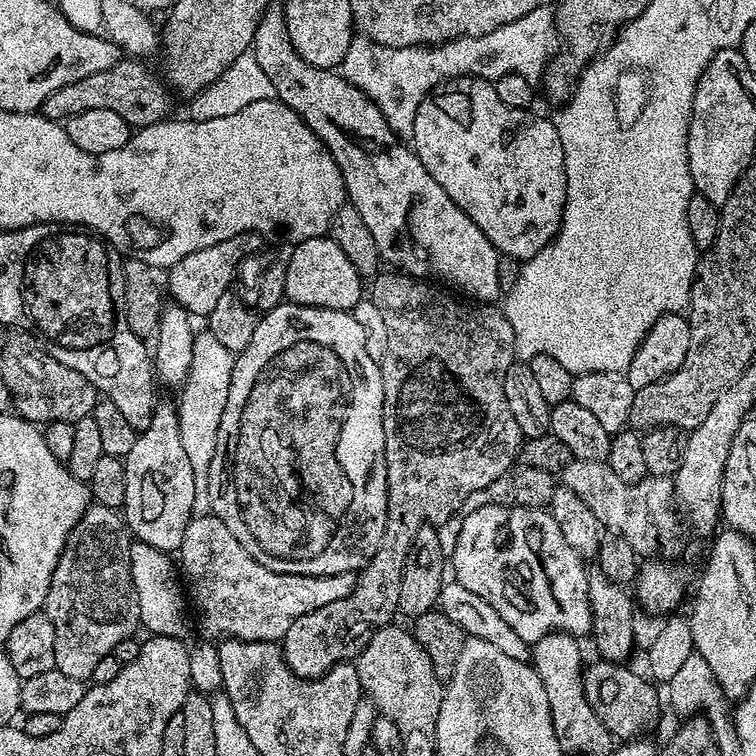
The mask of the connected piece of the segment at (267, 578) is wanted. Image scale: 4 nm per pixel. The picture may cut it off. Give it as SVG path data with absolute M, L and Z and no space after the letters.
M211 514L193 515L186 526L178 549L178 568L186 585L187 599L198 620L200 615L205 630L212 636L250 642L283 641L286 630L302 614L346 598L355 588L357 577L354 572L307 576L270 570L226 530L226 522Z

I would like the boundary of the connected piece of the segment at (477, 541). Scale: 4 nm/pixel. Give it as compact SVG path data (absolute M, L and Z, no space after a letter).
M500 503L483 504L460 520L458 542L450 554L451 575L466 586L466 590L478 594L482 602L490 602L490 606L502 614L502 619L514 630L514 634L518 634L518 638L529 646L552 633L587 637L592 630L592 611L588 597L589 569L585 557L566 546L566 538L562 538L562 530L558 530L558 522L554 522L551 511L519 506L507 508Z

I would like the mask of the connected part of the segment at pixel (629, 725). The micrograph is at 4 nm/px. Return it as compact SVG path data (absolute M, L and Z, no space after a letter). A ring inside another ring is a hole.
M601 659L595 663L589 663L584 669L586 702L590 702L594 714L602 718L602 726L606 726L617 741L627 742L643 737L647 733L644 731L654 727L660 716L662 696L656 693L657 685L651 679L643 680L638 673L624 668L628 666L623 663Z

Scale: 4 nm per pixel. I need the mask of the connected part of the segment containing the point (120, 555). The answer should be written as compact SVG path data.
M97 504L89 505L87 511L84 512L83 518L79 520L72 528L71 534L68 535L67 544L64 547L55 567L54 574L51 576L50 590L44 599L43 612L50 618L50 622L54 622L54 662L56 668L62 674L70 674L70 678L78 678L85 682L91 681L94 674L94 666L98 666L101 658L112 655L114 646L118 646L118 642L123 640L131 640L137 635L138 629L141 627L140 611L138 610L138 594L136 593L135 576L132 568L132 536L127 529L127 525L123 521L123 517L113 508L102 507Z

